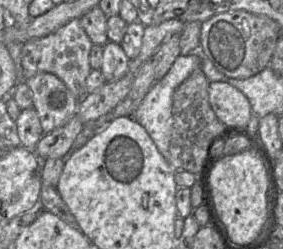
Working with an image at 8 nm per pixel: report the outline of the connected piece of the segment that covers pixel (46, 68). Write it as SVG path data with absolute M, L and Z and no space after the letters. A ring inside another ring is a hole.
M79 18L67 22L45 37L26 42L21 51L24 81L41 73L54 74L67 86L76 101L79 104L82 103L89 95L86 89L86 79L92 70L89 63L92 46Z

